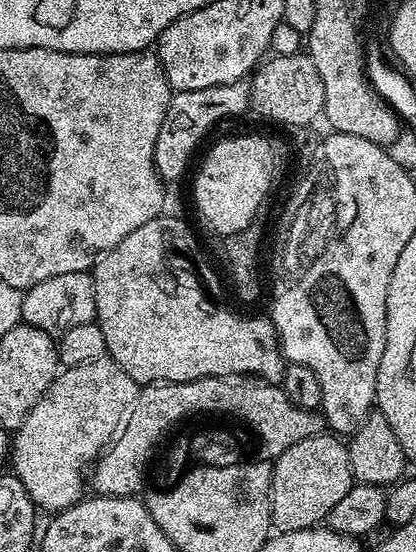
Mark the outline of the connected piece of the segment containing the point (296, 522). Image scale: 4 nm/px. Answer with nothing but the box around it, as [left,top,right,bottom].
[270,435,354,533]

